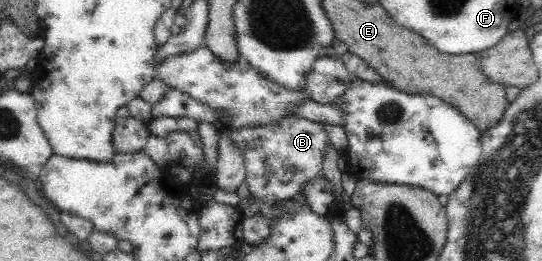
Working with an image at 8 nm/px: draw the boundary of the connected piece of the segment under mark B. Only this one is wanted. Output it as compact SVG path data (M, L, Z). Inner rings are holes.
M287 117L276 125L229 131L246 164L246 184L264 205L298 195L305 180L320 174L326 148L331 145L324 125L306 118Z

